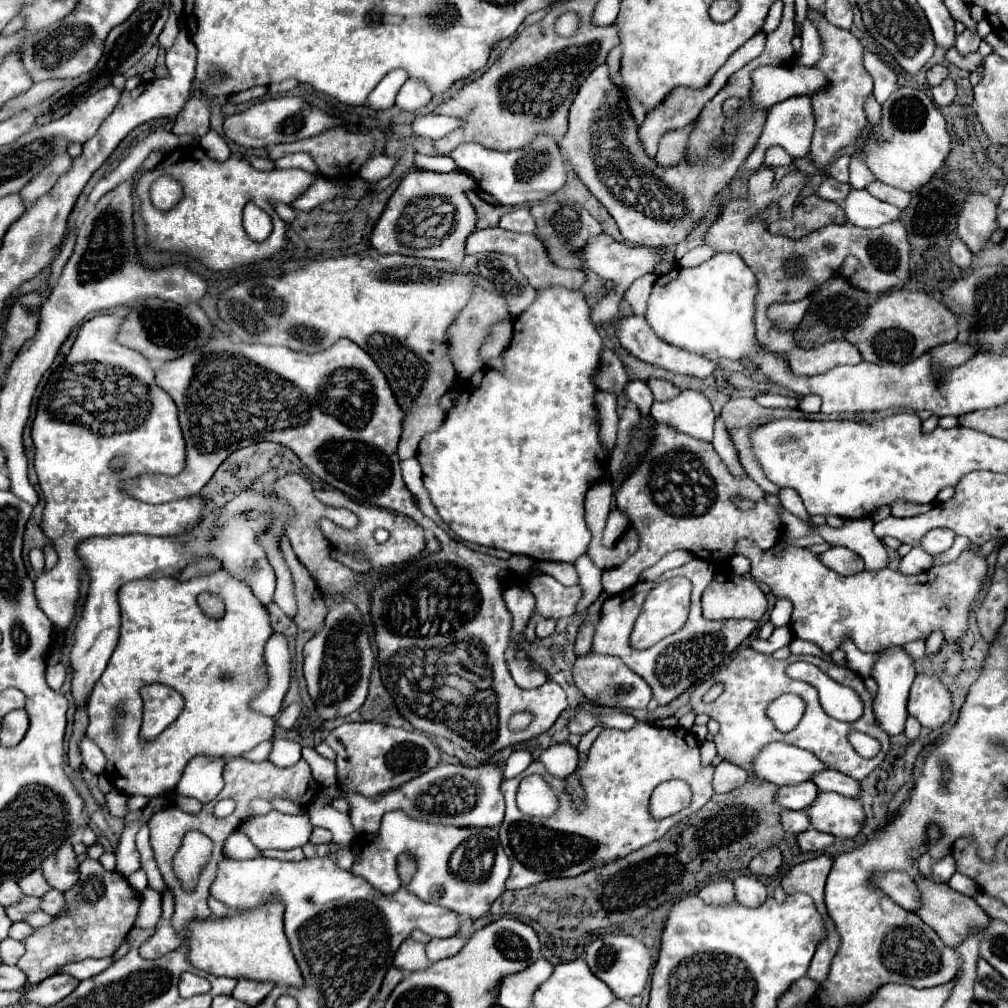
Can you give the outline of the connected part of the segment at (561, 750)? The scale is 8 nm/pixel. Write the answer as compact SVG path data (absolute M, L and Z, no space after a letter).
M555 744L539 756L539 762L551 776L567 778L577 768L577 748L569 744Z

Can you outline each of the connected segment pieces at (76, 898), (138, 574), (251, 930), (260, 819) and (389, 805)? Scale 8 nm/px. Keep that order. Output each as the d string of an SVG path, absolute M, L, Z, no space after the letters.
M91 858L81 862L79 870L79 882L65 892L67 910L61 916L53 918L49 926L37 928L25 940L27 952L19 958L17 966L29 976L29 982L41 982L53 976L59 966L69 962L111 956L135 924L141 894L129 886L123 874L107 872L99 860Z
M223 508L221 510L213 510L209 516L205 516L199 524L195 524L195 530L187 530L179 536L165 536L165 538L157 538L157 536L145 536L145 534L129 534L129 536L109 536L109 538L89 538L85 542L79 544L79 556L85 562L85 568L91 576L91 586L93 590L89 590L89 598L83 610L83 616L75 628L75 646L71 650L71 666L75 670L73 676L73 696L77 700L77 704L83 704L91 690L93 684L97 682L97 678L103 674L117 642L119 642L119 628L121 628L121 610L119 610L119 602L117 602L117 592L123 584L131 582L131 580L139 580L139 578L171 578L177 576L189 562L193 562L199 556L213 556L221 562L221 568L227 570L231 576L239 578L241 582L249 584L253 594L259 598L259 602L267 608L273 602L273 592L275 592L275 572L273 566L267 560L267 554L263 550L263 546L259 544L259 536L267 532L269 524L271 524L273 516L267 512L243 512L237 514L233 518L223 520Z
M269 902L255 910L245 910L227 918L193 922L183 938L189 944L189 962L209 974L237 980L265 980L295 988L303 986L301 970L283 932L283 904L279 902Z
M271 810L265 816L255 816L247 820L241 830L259 850L291 850L309 842L313 824L307 812L291 816Z
M437 764L429 772L413 778L413 782L405 782L405 786L399 786L397 790L389 790L385 794L377 794L373 798L365 798L363 794L341 790L337 784L325 790L329 800L345 798L349 802L351 824L357 834L375 834L379 830L381 816L389 810L401 810L409 814L409 818L443 824L443 826L499 828L505 812L503 794L499 790L501 782L503 782L503 774L495 764L485 764L479 768L467 768L457 764Z

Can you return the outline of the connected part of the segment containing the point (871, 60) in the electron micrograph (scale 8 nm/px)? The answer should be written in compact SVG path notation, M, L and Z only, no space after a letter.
M865 50L865 56L863 56L863 64L867 68L867 72L871 74L873 82L875 82L875 98L877 102L885 102L893 92L899 90L899 84L897 84L897 74L893 72L893 68L883 62L879 56L871 54L869 50Z

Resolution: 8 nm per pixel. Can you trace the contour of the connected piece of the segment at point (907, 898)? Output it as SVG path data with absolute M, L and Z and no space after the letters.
M887 872L887 874L877 876L875 882L889 898L893 898L905 910L915 912L921 906L919 888L917 888L915 878L911 878L911 874L907 874L907 872Z

